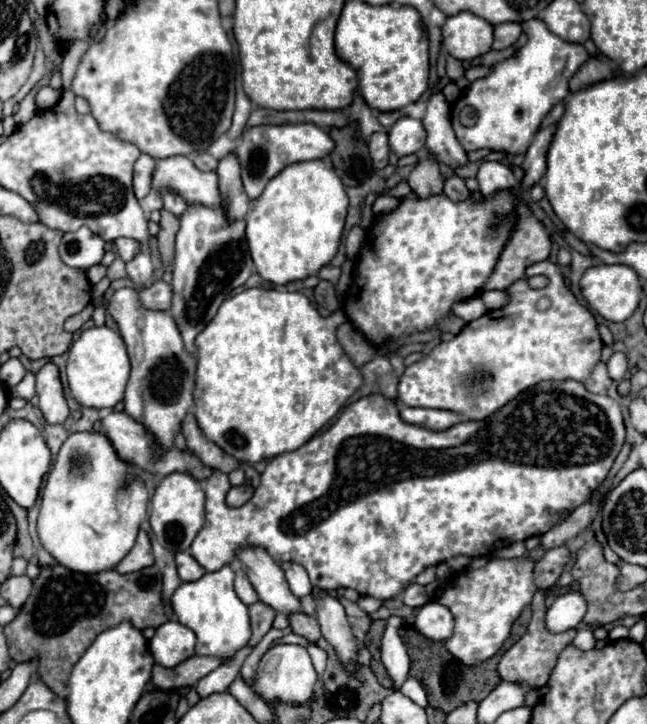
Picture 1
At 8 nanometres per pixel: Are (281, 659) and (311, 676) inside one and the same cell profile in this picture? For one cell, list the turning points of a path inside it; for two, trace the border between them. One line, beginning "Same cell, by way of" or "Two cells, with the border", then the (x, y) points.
Same cell, by way of (293, 676)

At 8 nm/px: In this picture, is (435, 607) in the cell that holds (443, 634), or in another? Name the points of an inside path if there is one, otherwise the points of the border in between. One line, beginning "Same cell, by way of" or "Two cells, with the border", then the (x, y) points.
Same cell, by way of (447, 615)

